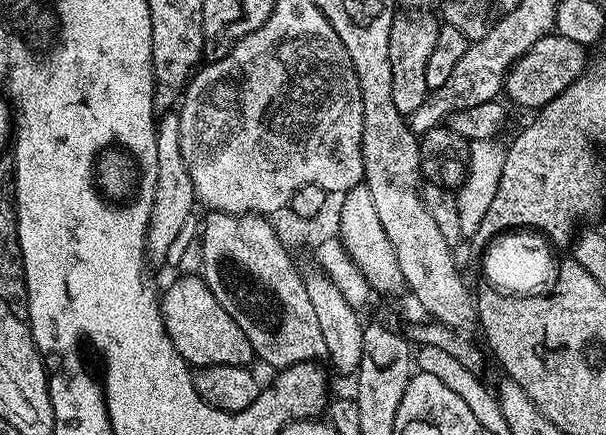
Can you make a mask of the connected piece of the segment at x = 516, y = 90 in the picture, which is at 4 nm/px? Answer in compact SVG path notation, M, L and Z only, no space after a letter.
M549 35L538 39L530 51L526 51L512 64L508 74L504 76L503 92L508 93L507 100L513 106L521 105L524 109L539 111L543 105L550 103L566 87L573 85L575 81L586 72L590 57L586 54L585 46L574 43L574 39L566 39L559 35Z

